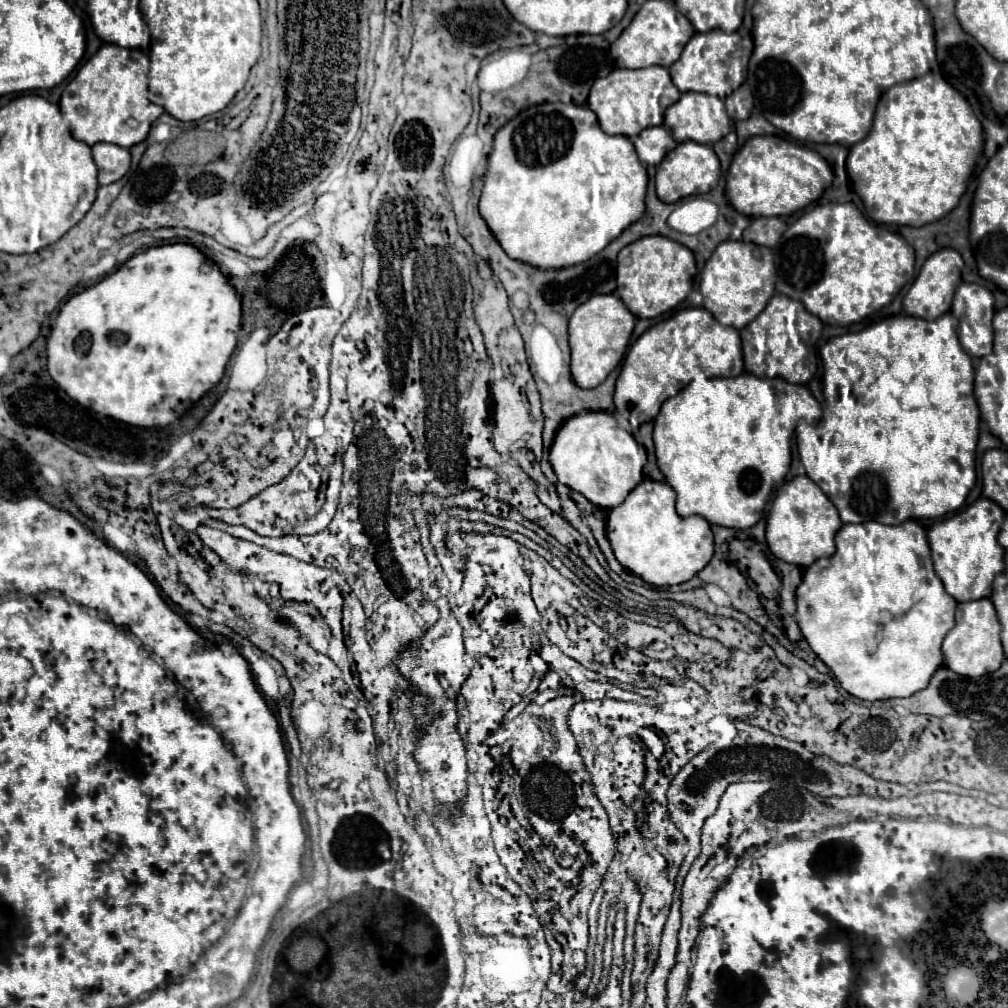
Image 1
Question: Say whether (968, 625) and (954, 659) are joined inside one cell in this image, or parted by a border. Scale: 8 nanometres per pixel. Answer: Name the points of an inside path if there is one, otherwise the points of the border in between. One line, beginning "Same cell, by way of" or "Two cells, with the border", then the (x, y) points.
Same cell, by way of (966, 643)

